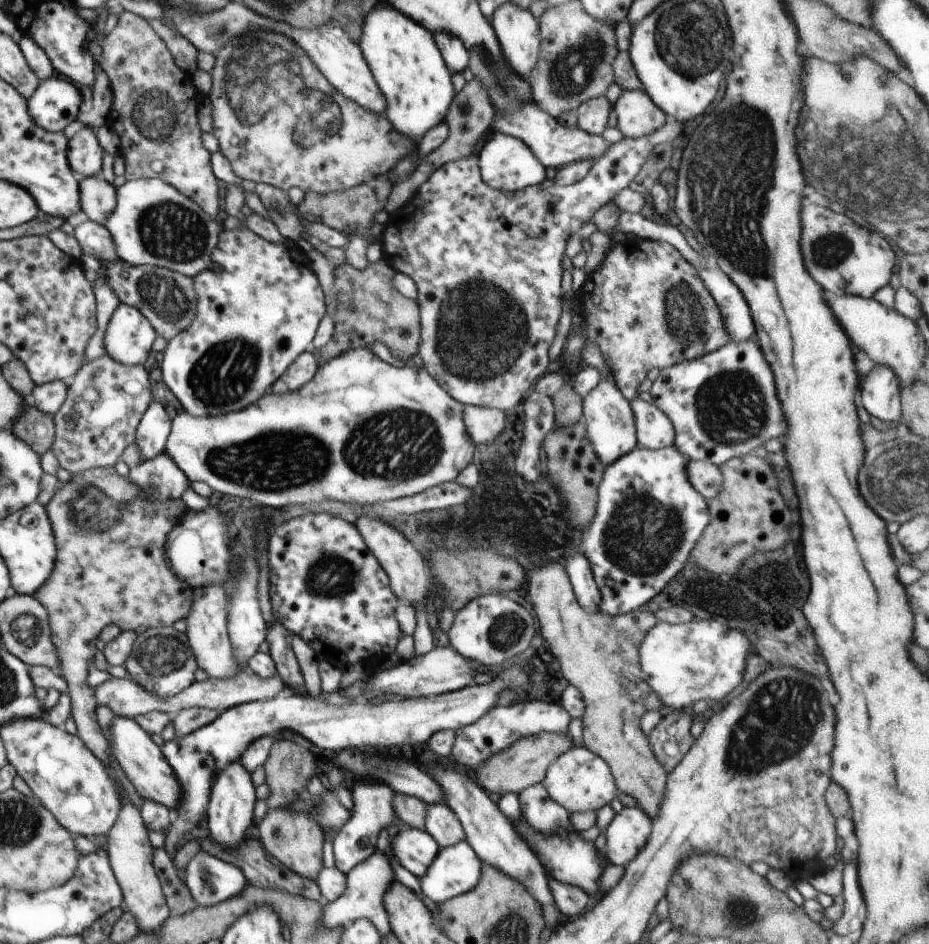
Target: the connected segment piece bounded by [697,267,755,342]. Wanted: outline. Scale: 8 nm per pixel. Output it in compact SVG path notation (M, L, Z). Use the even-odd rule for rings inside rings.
M720 268L697 269L700 280L719 306L730 341L754 339L755 324L742 291Z

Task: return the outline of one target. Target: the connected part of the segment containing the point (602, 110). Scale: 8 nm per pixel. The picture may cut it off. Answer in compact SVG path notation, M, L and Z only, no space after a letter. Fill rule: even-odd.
M597 96L596 98L583 102L577 109L578 122L576 127L589 132L593 135L601 135L607 128L608 114L612 104L606 96Z

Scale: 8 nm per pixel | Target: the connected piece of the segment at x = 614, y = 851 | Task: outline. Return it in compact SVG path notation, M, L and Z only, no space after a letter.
M624 807L604 830L607 838L605 856L612 865L626 866L646 846L652 832L653 820L640 808Z

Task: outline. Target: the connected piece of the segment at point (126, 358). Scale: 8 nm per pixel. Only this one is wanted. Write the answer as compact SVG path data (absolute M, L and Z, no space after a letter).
M120 303L108 321L104 348L116 362L126 366L143 365L157 335L136 307Z

